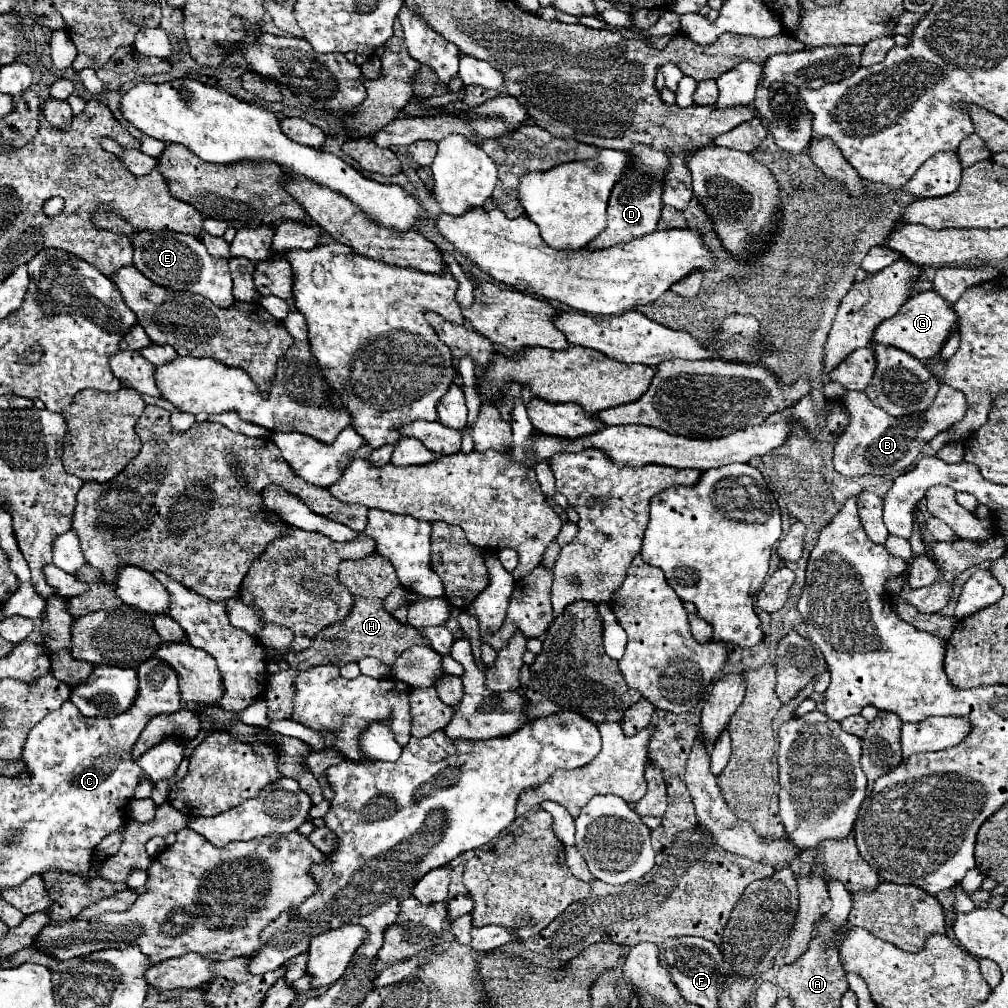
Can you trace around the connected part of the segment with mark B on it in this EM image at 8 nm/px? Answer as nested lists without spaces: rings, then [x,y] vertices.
[[[940,385],[940,391],[932,403],[932,407],[924,413],[892,417],[886,415],[880,407],[872,405],[872,401],[858,391],[848,391],[842,397],[846,409],[850,411],[850,427],[842,437],[836,439],[834,445],[834,469],[846,477],[858,475],[896,475],[906,471],[920,455],[922,447],[936,437],[940,431],[950,429],[954,423],[962,421],[968,411],[966,395],[950,385]]]

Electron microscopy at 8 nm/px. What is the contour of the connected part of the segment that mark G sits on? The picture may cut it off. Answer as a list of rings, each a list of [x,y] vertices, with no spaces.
[[[924,291],[924,293],[912,295],[894,317],[882,321],[876,327],[872,335],[872,345],[898,347],[920,361],[928,361],[940,353],[946,337],[956,325],[958,325],[958,319],[952,307],[936,291]]]

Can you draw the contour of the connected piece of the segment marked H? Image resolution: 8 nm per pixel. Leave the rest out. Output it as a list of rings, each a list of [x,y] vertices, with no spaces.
[[[372,553],[366,559],[342,561],[340,567],[338,567],[338,581],[342,585],[346,585],[348,591],[354,595],[354,607],[352,607],[350,615],[346,619],[342,619],[342,623],[334,623],[330,627],[324,627],[312,639],[312,645],[306,651],[294,651],[290,647],[290,643],[294,641],[290,629],[276,627],[276,625],[264,627],[262,633],[258,635],[258,641],[262,641],[266,647],[286,651],[286,663],[290,667],[298,667],[302,671],[306,671],[310,667],[316,667],[316,665],[338,665],[338,667],[342,667],[342,665],[346,665],[350,661],[360,661],[362,657],[368,657],[368,655],[380,659],[384,665],[394,665],[398,655],[402,651],[406,651],[408,647],[412,647],[412,645],[430,647],[430,641],[422,635],[420,629],[398,623],[382,607],[384,597],[394,587],[400,587],[396,571],[394,571],[392,563],[386,557],[382,557],[378,553]]]

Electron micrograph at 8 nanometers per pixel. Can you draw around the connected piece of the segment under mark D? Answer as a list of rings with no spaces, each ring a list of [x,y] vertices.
[[[636,143],[628,155],[630,163],[624,169],[622,177],[618,179],[618,183],[614,185],[608,201],[608,225],[596,239],[588,243],[588,249],[606,249],[618,243],[628,243],[636,237],[652,233],[660,221],[662,191],[664,191],[666,173],[670,169],[672,151],[658,151],[654,147],[644,147]]]

